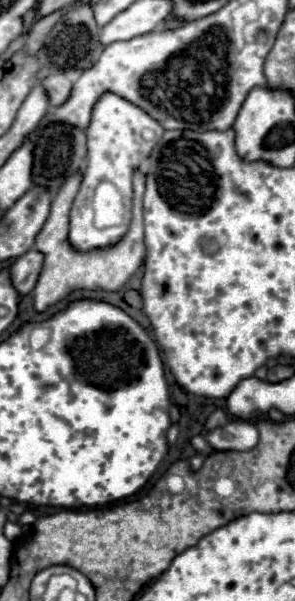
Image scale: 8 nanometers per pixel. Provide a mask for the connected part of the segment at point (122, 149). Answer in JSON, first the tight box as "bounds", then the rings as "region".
{"bounds":[69,94,163,250],"region":[[[103,94],[93,108],[93,118],[87,134],[87,168],[83,172],[83,184],[75,196],[71,208],[71,230],[69,240],[79,250],[103,248],[115,244],[129,228],[131,222],[131,198],[133,198],[133,170],[139,168],[141,160],[149,156],[153,146],[163,136],[163,126],[151,120],[147,112],[135,108],[135,104],[115,96]]]}

